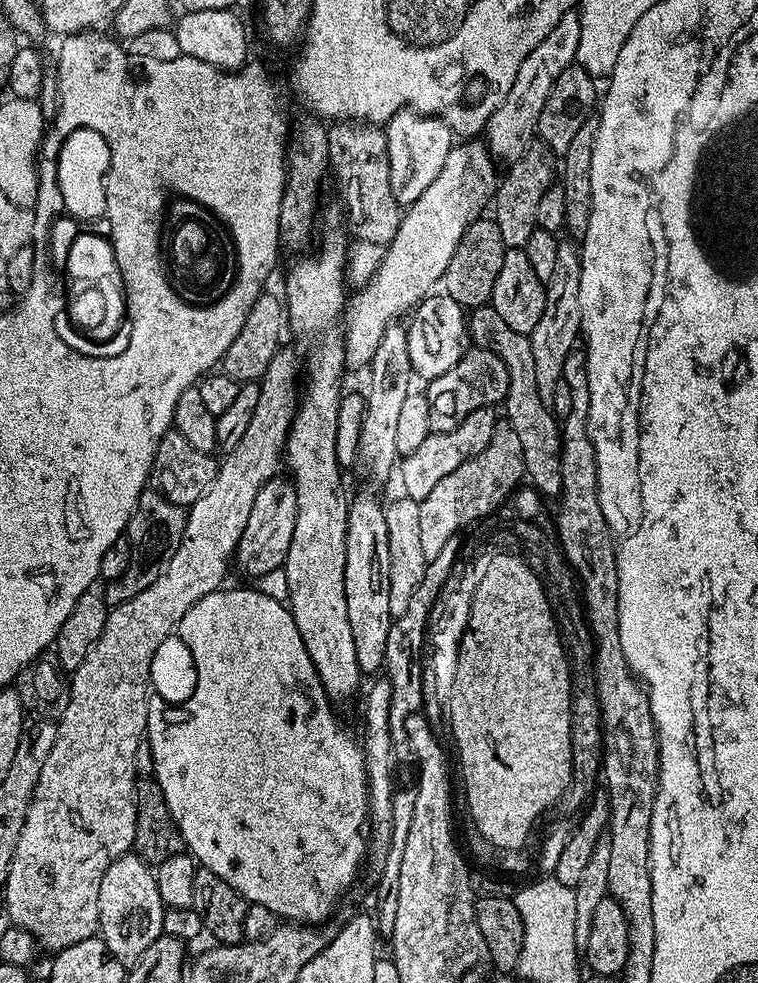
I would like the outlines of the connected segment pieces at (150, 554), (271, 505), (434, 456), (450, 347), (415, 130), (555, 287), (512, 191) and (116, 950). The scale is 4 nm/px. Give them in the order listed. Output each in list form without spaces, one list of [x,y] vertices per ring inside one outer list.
[[[145,490],[138,498],[138,506],[130,518],[126,529],[126,539],[130,546],[130,566],[126,566],[126,574],[120,580],[113,580],[103,589],[104,601],[109,606],[122,602],[130,602],[134,594],[142,594],[150,582],[154,582],[166,570],[170,558],[174,558],[174,550],[182,542],[182,530],[186,512],[183,507],[167,501],[160,492]]]
[[[277,474],[258,490],[258,498],[254,498],[254,507],[250,509],[250,518],[246,518],[246,530],[242,530],[242,538],[236,547],[234,564],[246,575],[259,578],[270,570],[283,568],[284,559],[290,550],[290,538],[294,538],[294,522],[298,518],[298,498],[296,487],[291,479]]]
[[[495,407],[479,408],[474,410],[464,419],[461,424],[454,426],[449,432],[429,432],[426,442],[418,446],[409,456],[403,457],[398,464],[398,476],[400,472],[400,484],[403,495],[409,496],[411,500],[424,500],[446,474],[454,474],[462,462],[466,462],[474,454],[482,454],[486,446],[490,446],[490,438],[494,438],[498,421],[496,421]]]
[[[429,294],[412,309],[410,319],[407,321],[406,327],[406,346],[410,349],[410,366],[413,373],[417,377],[422,378],[421,381],[427,382],[438,378],[442,374],[446,374],[446,370],[450,370],[450,366],[458,366],[458,362],[464,357],[466,349],[470,344],[468,334],[468,321],[466,319],[466,310],[458,302],[454,302],[454,298],[450,298],[447,294]]]
[[[409,107],[394,113],[384,128],[390,158],[390,190],[402,206],[418,202],[426,186],[438,178],[454,143],[454,133],[438,116],[424,116]]]
[[[561,239],[556,255],[554,279],[547,281],[544,289],[546,306],[542,306],[542,318],[538,318],[538,326],[534,326],[530,334],[534,350],[534,370],[545,402],[551,401],[554,386],[563,374],[566,358],[577,347],[582,336],[582,302],[578,302],[581,278],[582,262],[579,247],[571,239]]]
[[[533,142],[528,145],[522,158],[511,161],[508,177],[499,181],[494,197],[494,219],[498,230],[502,230],[502,242],[505,248],[522,248],[530,242],[530,234],[536,229],[538,218],[538,202],[542,194],[554,186],[558,176],[558,160],[554,153],[542,142]]]
[[[135,854],[119,856],[106,870],[102,886],[98,886],[100,903],[99,935],[106,942],[110,954],[126,966],[136,963],[146,946],[164,931],[164,903],[158,894],[155,871]]]

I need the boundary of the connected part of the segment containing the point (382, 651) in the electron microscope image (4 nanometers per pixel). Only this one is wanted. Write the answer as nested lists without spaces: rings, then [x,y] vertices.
[[[364,488],[361,492],[352,492],[348,501],[348,525],[346,526],[346,570],[344,577],[346,578],[346,615],[350,622],[350,635],[354,637],[354,654],[358,654],[358,666],[361,673],[368,672],[379,673],[384,666],[386,658],[386,638],[390,635],[390,626],[393,622],[392,599],[390,598],[390,534],[386,534],[386,514],[384,513],[385,505],[380,504],[380,500],[371,492],[370,489]]]

